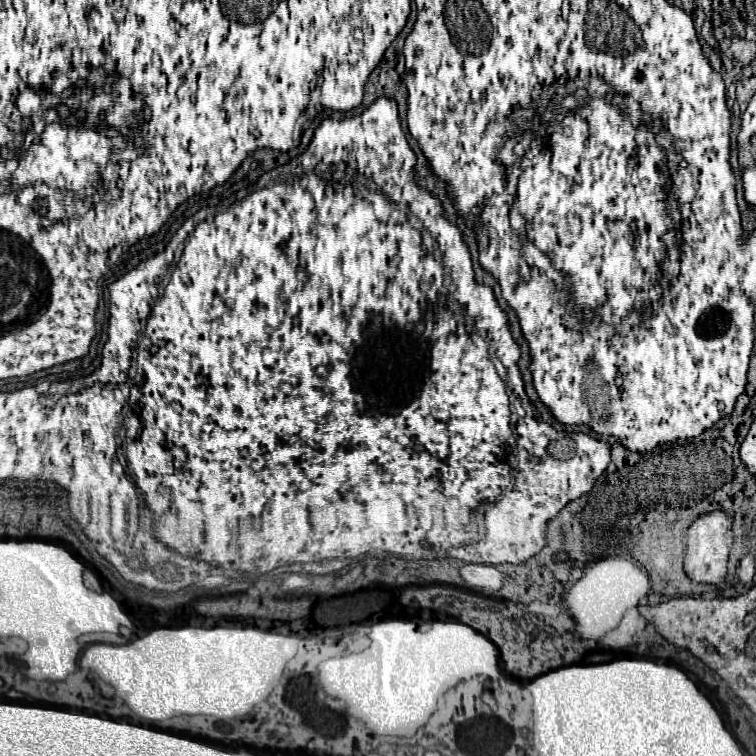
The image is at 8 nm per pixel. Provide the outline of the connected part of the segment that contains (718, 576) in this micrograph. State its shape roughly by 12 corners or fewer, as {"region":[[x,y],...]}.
{"region":[[723,510],[699,516],[687,532],[685,572],[721,584],[733,546]]}

